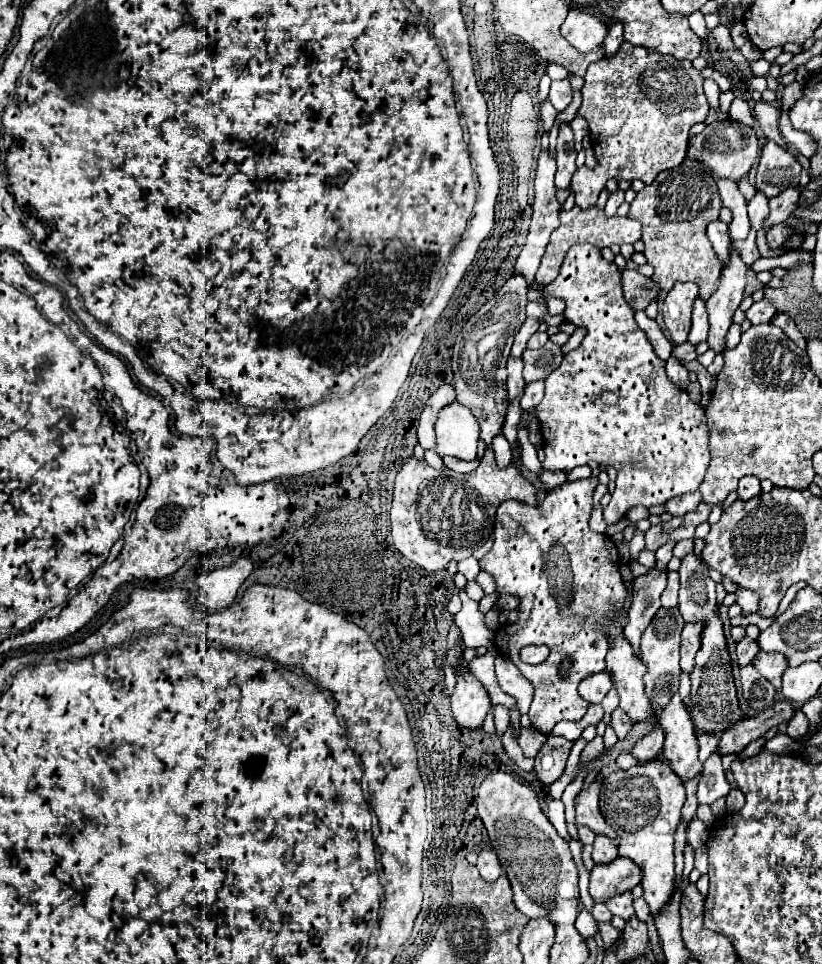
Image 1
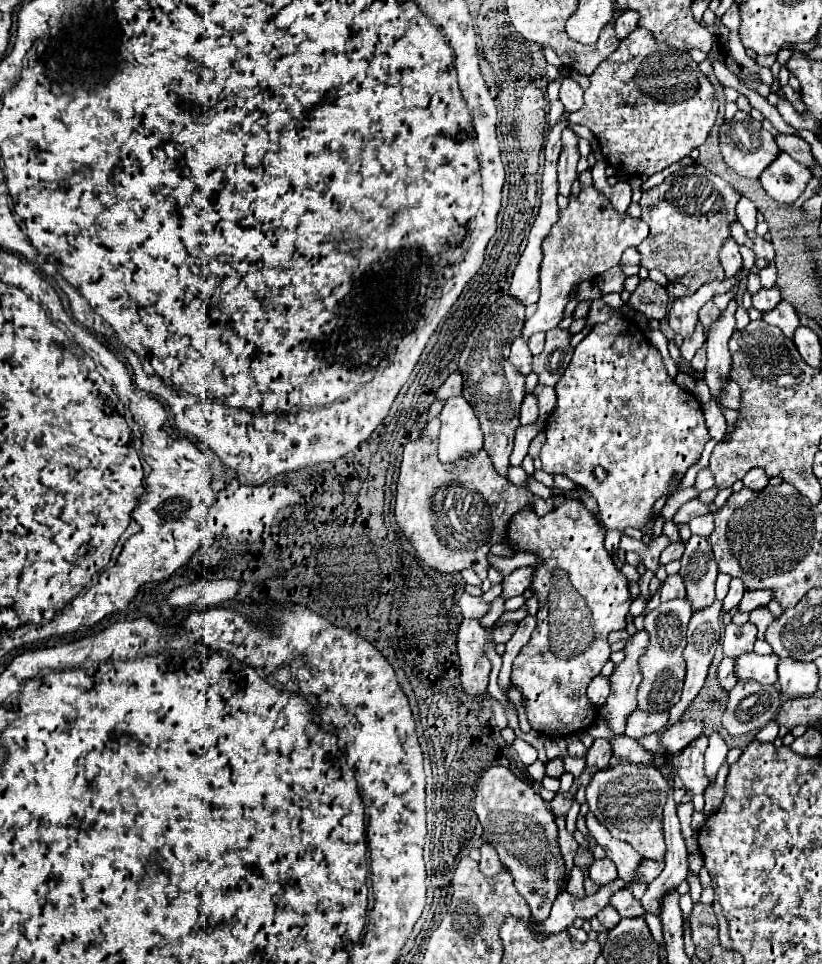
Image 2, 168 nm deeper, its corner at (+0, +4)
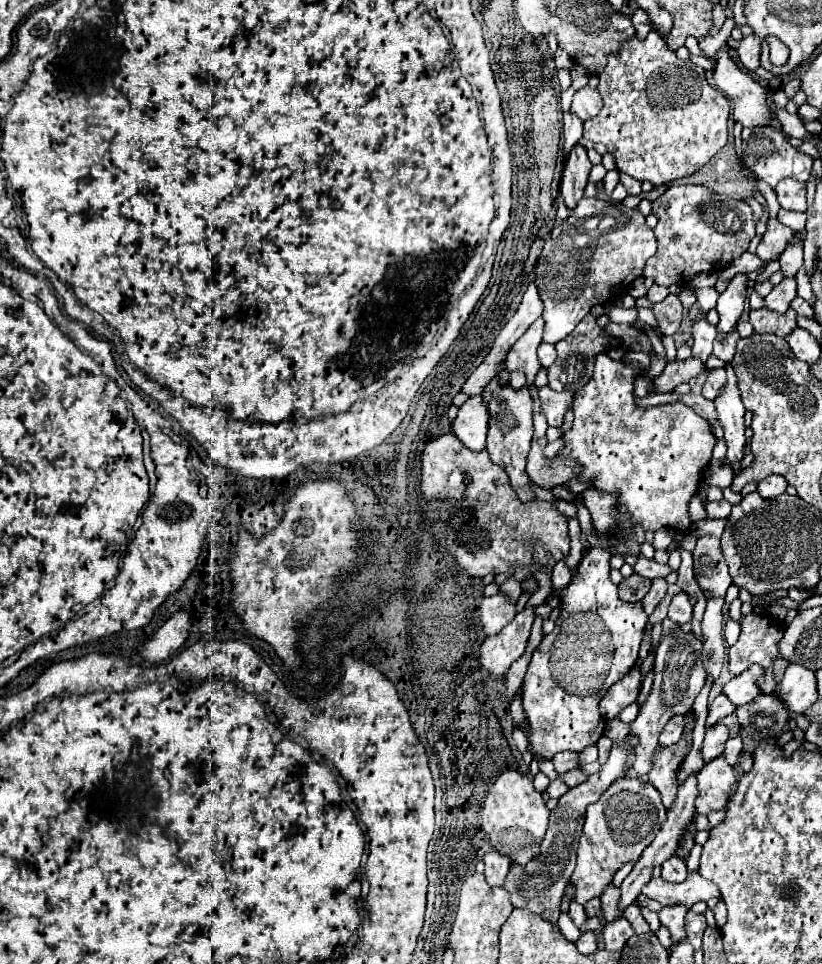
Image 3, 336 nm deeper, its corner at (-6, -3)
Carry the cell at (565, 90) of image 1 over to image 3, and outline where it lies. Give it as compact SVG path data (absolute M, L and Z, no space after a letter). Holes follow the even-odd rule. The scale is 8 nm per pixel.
M583 87L575 93L573 97L573 105L571 105L571 111L575 115L579 115L583 121L595 117L603 107L603 101L601 101L601 95L597 89L591 89L591 87Z

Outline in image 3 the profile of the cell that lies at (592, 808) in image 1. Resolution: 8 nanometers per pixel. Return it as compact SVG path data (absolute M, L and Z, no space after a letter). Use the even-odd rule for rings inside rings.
M689 873L689 877L677 885L667 883L665 879L653 879L649 885L645 885L643 895L659 901L661 905L685 905L687 909L691 909L697 901L721 897L719 887L703 879L699 873Z

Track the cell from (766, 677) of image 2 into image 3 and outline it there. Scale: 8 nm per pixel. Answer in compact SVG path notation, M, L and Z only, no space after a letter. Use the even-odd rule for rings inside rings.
M753 667L747 669L745 673L741 673L741 677L733 677L725 687L723 687L723 695L735 705L745 705L751 703L759 693L757 693L757 681L753 681L753 677L757 677L757 673L761 673L761 669Z

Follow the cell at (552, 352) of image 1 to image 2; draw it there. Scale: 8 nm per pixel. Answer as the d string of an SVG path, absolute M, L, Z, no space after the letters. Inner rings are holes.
M559 328L549 330L543 352L533 356L531 362L533 372L539 376L539 384L555 386L555 382L561 378L563 370L567 368L571 354L573 348L569 346L569 332Z

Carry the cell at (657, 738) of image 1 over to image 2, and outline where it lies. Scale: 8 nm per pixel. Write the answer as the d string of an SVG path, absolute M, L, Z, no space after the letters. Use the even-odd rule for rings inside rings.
M679 722L667 730L661 732L661 746L667 752L679 752L683 750L683 746L687 742L691 742L691 738L699 738L699 734L703 734L703 724L701 722Z

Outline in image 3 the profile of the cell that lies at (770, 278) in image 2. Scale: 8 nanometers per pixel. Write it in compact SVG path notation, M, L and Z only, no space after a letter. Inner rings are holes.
M803 241L799 245L797 243L787 245L779 263L781 263L781 271L785 273L785 277L793 277L795 271L803 265Z

